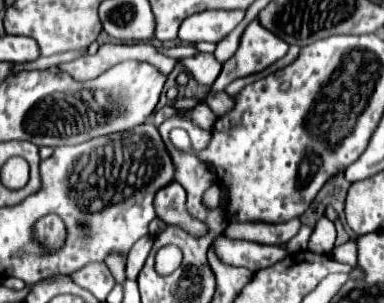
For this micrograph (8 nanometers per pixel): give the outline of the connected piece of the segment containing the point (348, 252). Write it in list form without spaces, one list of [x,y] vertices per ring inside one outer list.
[[[347,241],[347,243],[339,245],[339,247],[335,247],[335,249],[331,251],[331,255],[333,255],[333,259],[337,259],[337,261],[341,261],[341,263],[355,265],[355,261],[357,261],[357,247],[355,247],[353,241]]]

